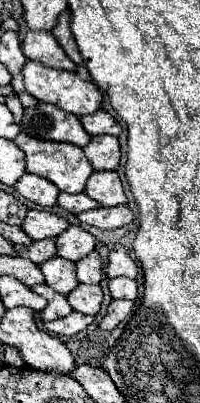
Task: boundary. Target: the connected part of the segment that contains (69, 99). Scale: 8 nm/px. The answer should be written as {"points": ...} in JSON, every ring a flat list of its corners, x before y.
{"points":[[27,61,25,69,23,69,23,77,25,77,25,89,29,95,33,95,37,101,43,103,53,103,59,109,73,113,77,117,89,115,93,111,97,111,101,107,101,91,93,81,83,81,75,71,59,71,53,67,45,67,39,61]]}

